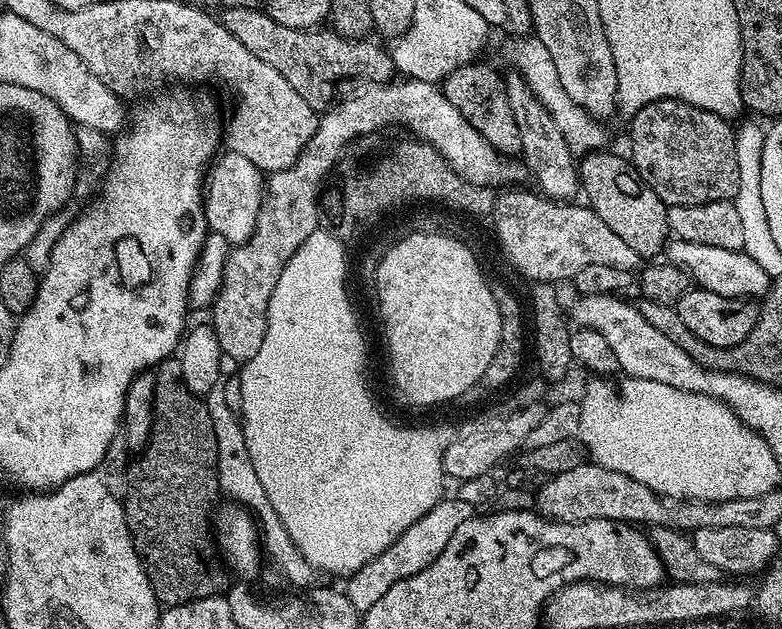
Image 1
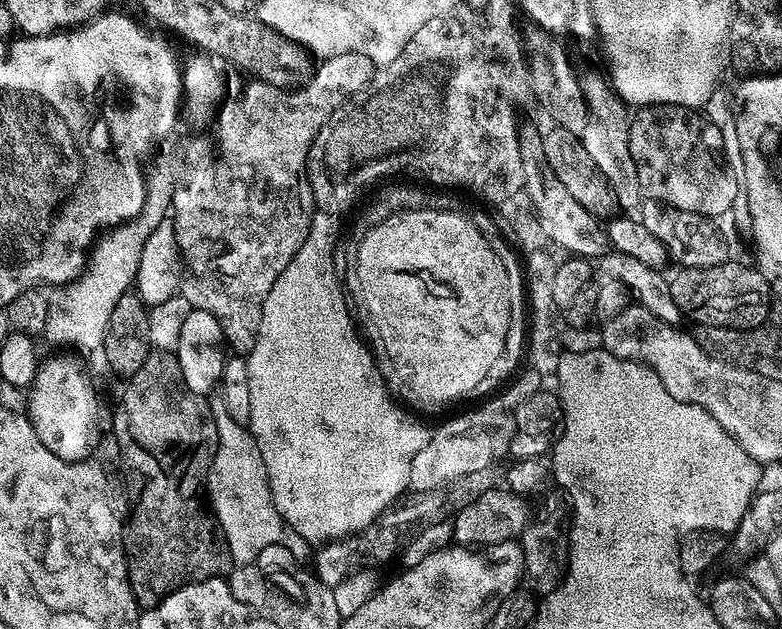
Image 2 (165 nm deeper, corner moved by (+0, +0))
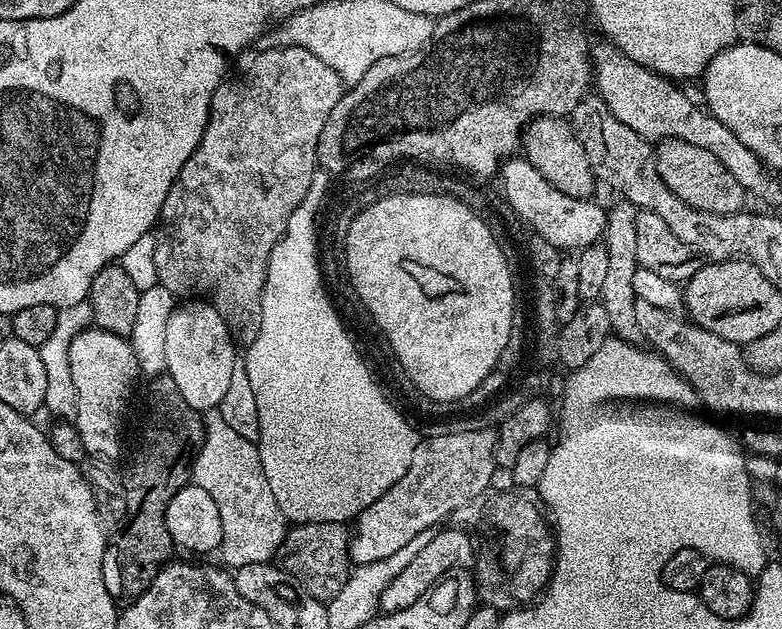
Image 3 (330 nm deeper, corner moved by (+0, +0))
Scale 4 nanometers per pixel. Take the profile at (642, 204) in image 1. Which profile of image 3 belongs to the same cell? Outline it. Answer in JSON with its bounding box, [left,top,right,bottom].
[522,115,598,200]

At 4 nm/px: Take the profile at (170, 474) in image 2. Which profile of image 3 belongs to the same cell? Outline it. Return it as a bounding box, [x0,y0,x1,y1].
[102,374,205,606]

